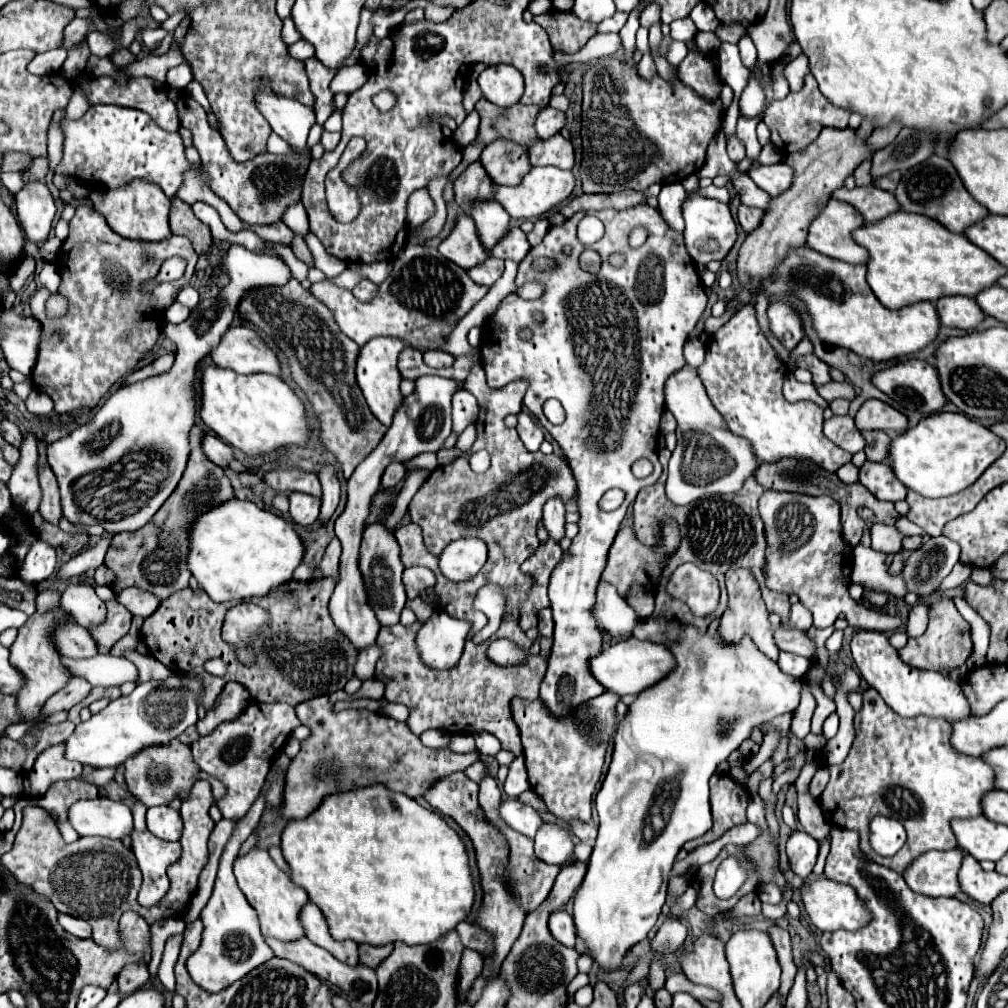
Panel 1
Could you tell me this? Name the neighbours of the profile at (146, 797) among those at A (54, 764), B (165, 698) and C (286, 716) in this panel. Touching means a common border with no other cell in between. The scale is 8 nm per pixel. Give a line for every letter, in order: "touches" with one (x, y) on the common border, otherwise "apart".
A: apart
B: touches (148, 748)
C: touches (193, 758)

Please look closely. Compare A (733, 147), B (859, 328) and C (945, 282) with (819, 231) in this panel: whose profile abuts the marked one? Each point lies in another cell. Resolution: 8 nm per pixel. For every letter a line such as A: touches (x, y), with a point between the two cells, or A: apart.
A: apart
B: touches (834, 258)
C: touches (860, 244)

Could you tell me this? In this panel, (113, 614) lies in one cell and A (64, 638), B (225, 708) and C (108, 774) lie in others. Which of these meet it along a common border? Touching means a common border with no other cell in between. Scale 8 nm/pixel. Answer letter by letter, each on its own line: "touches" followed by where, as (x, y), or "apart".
A: touches (94, 639)
B: apart
C: apart

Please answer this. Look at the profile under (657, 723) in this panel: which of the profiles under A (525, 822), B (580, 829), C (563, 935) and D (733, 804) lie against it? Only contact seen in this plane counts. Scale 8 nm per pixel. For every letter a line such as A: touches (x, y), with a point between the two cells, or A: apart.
A: apart
B: touches (597, 833)
C: touches (573, 927)
D: touches (704, 832)

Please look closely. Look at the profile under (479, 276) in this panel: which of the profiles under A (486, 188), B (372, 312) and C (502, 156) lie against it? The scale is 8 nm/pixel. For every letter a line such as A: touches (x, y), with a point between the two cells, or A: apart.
A: apart
B: touches (474, 281)
C: apart

